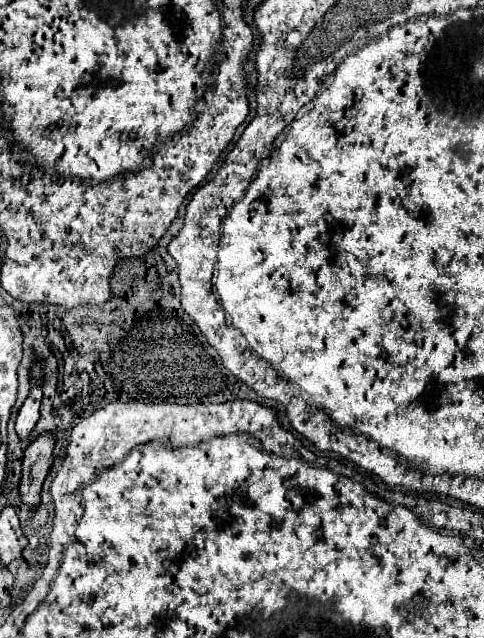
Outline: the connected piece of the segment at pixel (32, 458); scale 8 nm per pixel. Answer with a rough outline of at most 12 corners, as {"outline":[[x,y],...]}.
{"outline":[[53,435],[25,451],[19,493],[29,509],[53,465]]}

